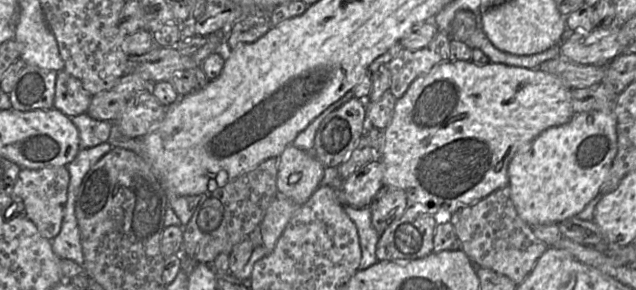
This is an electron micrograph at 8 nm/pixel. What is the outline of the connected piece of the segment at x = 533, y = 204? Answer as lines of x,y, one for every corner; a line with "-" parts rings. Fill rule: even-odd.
600,110
574,114
568,122
550,127
522,145
511,159
507,170
510,197
520,218
533,226
559,223
576,216
599,193
608,177
616,150
616,116
613,111

